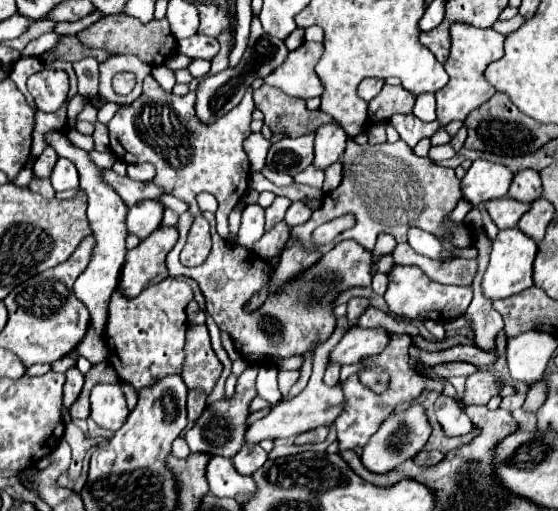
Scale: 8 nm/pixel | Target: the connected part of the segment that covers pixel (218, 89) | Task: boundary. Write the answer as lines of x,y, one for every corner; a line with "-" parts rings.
258,18
252,20
252,32
250,32
250,42
248,42
248,48
246,48
246,54
242,56
240,64
236,68
226,68
224,72
220,74
214,74
214,76
206,76
200,80
198,88
196,88
196,94
198,94
198,100
196,100
196,116
198,120
202,120
202,124
212,124
216,118
224,116
226,112
230,112
234,106
238,106
238,100
244,96
246,88
254,82
256,76
264,78
268,76
274,68
278,68
288,56
288,50
284,46
282,40
278,38
272,38
272,36
266,36
266,32
262,32
262,24

